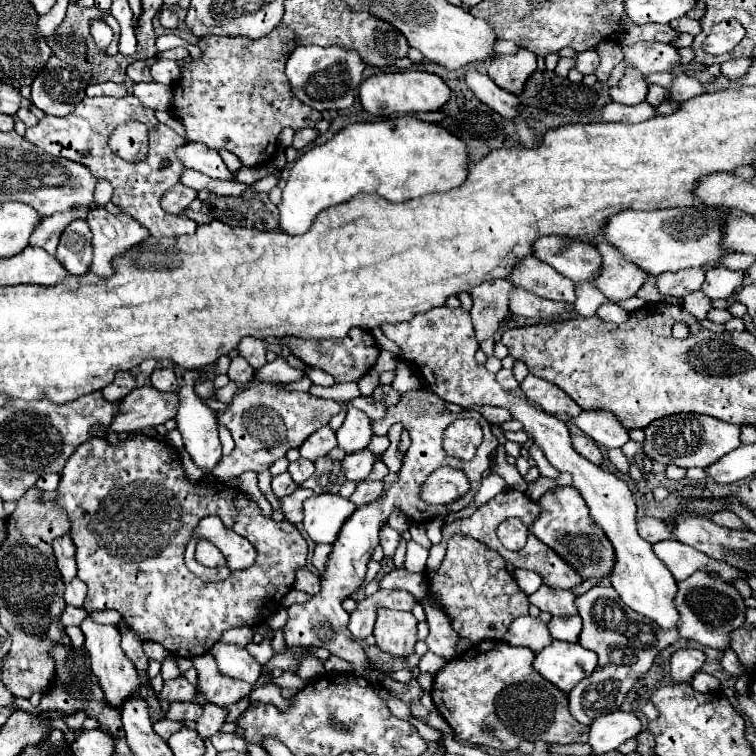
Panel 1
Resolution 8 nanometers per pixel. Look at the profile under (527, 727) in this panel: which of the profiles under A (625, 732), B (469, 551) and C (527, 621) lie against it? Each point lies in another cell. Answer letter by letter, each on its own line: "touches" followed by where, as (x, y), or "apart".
A: touches (588, 734)
B: touches (487, 639)
C: touches (519, 645)

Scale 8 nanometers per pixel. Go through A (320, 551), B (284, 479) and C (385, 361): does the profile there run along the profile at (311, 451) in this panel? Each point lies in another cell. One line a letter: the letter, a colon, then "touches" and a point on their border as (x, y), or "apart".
A: apart
B: apart
C: apart

